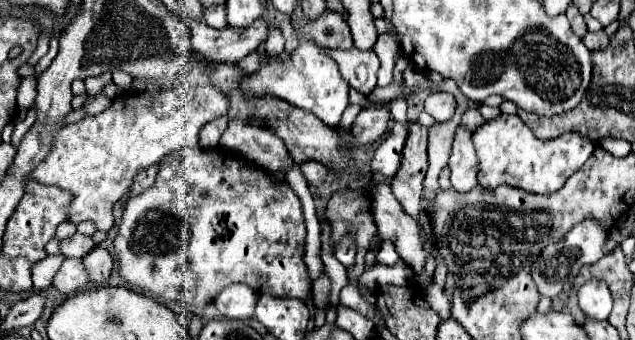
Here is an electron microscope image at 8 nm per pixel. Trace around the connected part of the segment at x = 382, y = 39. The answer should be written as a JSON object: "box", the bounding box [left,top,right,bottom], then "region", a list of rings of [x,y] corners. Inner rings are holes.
{"box":[373,32,399,86],"region":[[[385,32],[385,34],[379,34],[373,50],[381,62],[377,84],[387,86],[393,80],[393,68],[395,68],[395,58],[399,54],[399,42],[391,32]]]}

